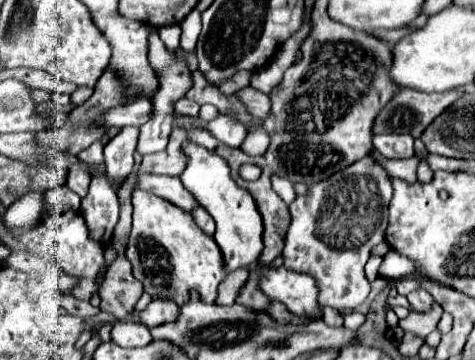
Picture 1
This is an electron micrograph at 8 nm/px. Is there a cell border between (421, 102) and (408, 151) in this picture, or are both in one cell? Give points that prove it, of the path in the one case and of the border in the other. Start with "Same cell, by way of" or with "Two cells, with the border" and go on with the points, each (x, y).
Two cells, with the border (372, 136), (379, 136), (380, 134), (404, 133), (412, 135), (414, 138), (416, 138)

